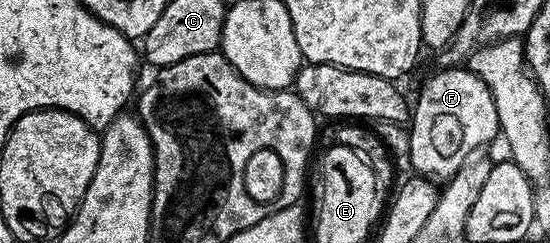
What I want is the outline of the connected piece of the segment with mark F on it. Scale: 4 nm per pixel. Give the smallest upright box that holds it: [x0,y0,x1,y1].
[408,67,499,183]

